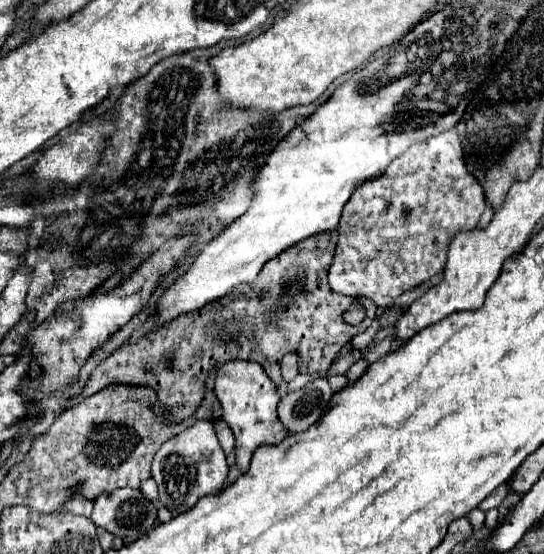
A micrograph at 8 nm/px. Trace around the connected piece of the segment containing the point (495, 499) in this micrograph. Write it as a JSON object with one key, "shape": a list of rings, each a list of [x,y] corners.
{"shape":[[[502,484],[502,486],[498,486],[498,490],[494,490],[494,494],[490,494],[478,508],[484,510],[484,512],[490,510],[490,508],[498,508],[498,506],[504,502],[506,494],[508,494],[508,484]]]}

